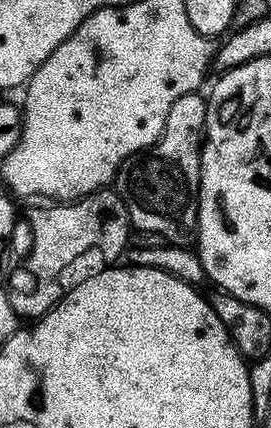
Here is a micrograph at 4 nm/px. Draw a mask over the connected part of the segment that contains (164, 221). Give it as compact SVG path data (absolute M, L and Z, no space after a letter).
M194 92L173 102L163 137L154 148L131 157L123 164L113 185L119 191L126 219L139 232L160 236L160 241L186 248L199 231L199 191L203 150L207 134L208 97Z

